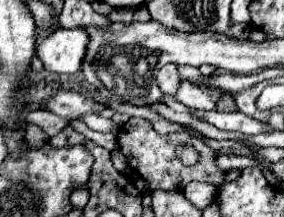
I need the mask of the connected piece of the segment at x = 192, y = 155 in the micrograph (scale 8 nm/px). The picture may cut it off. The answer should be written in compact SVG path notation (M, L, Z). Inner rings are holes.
M179 144L179 146L177 146L177 154L179 154L181 160L187 162L187 164L197 163L198 152L190 144Z

